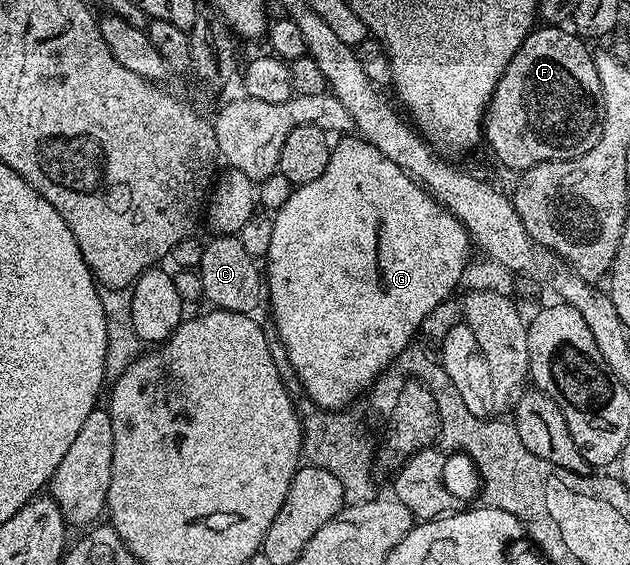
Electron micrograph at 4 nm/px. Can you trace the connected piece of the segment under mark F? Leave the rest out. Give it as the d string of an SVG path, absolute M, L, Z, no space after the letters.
M540 28L528 33L528 37L522 42L522 46L514 54L512 61L504 68L502 78L492 95L492 101L488 103L486 113L486 144L492 147L492 152L508 168L523 170L532 168L535 164L541 164L543 160L576 160L582 154L590 151L600 140L602 134L602 105L600 102L600 83L598 82L598 72L593 55L589 52L583 39L575 31L567 32L564 28Z

